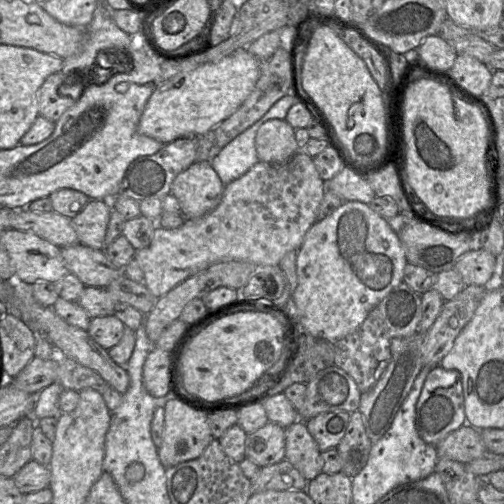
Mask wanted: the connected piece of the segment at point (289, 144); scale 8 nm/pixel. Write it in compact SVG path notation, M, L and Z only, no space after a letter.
M271 119L258 129L255 147L259 161L282 164L299 152L295 129L285 119Z

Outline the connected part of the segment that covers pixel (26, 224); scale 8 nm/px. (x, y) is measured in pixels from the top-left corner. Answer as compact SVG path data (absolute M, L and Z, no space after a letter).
M27 208L9 211L9 228L33 232L60 248L78 243L71 219L54 211L34 212Z

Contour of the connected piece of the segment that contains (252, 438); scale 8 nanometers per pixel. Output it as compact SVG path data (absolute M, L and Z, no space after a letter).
M268 422L262 428L248 433L245 454L259 467L273 465L285 459L285 428Z

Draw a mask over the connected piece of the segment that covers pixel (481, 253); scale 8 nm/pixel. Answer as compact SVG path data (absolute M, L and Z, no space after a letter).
M474 246L458 258L454 268L459 272L466 285L478 285L492 289L490 279L495 265L496 256L483 248Z

